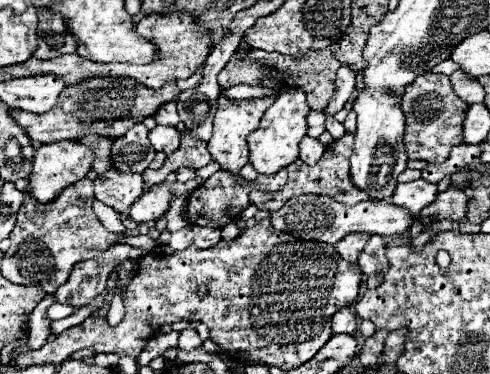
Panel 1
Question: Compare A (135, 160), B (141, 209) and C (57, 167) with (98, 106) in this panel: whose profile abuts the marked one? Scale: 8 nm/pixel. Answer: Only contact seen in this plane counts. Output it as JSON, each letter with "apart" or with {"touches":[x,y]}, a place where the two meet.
{"A":{"touches":[127,130]},"B":"apart","C":{"touches":[60,139]}}

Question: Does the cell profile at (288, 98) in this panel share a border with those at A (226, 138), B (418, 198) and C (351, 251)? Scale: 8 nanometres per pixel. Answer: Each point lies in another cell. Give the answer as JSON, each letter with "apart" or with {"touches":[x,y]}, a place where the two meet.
{"A":{"touches":[258,127]},"B":"apart","C":"apart"}

